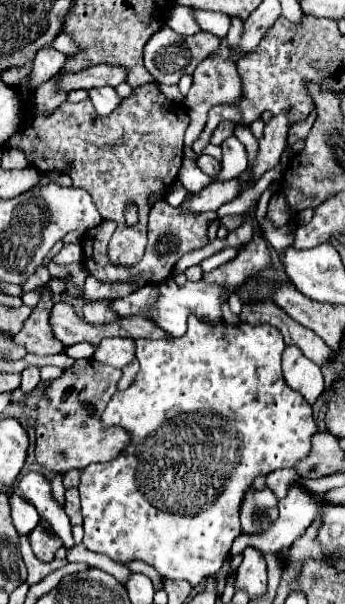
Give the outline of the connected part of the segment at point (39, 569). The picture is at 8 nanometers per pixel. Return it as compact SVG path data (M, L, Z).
M20 539L20 549L22 549L22 559L28 567L28 579L26 583L28 585L34 585L38 581L42 581L48 573L61 568L68 564L67 559L53 559L52 563L42 563L36 559L36 555L32 553L32 547L30 547L30 541L28 539Z

